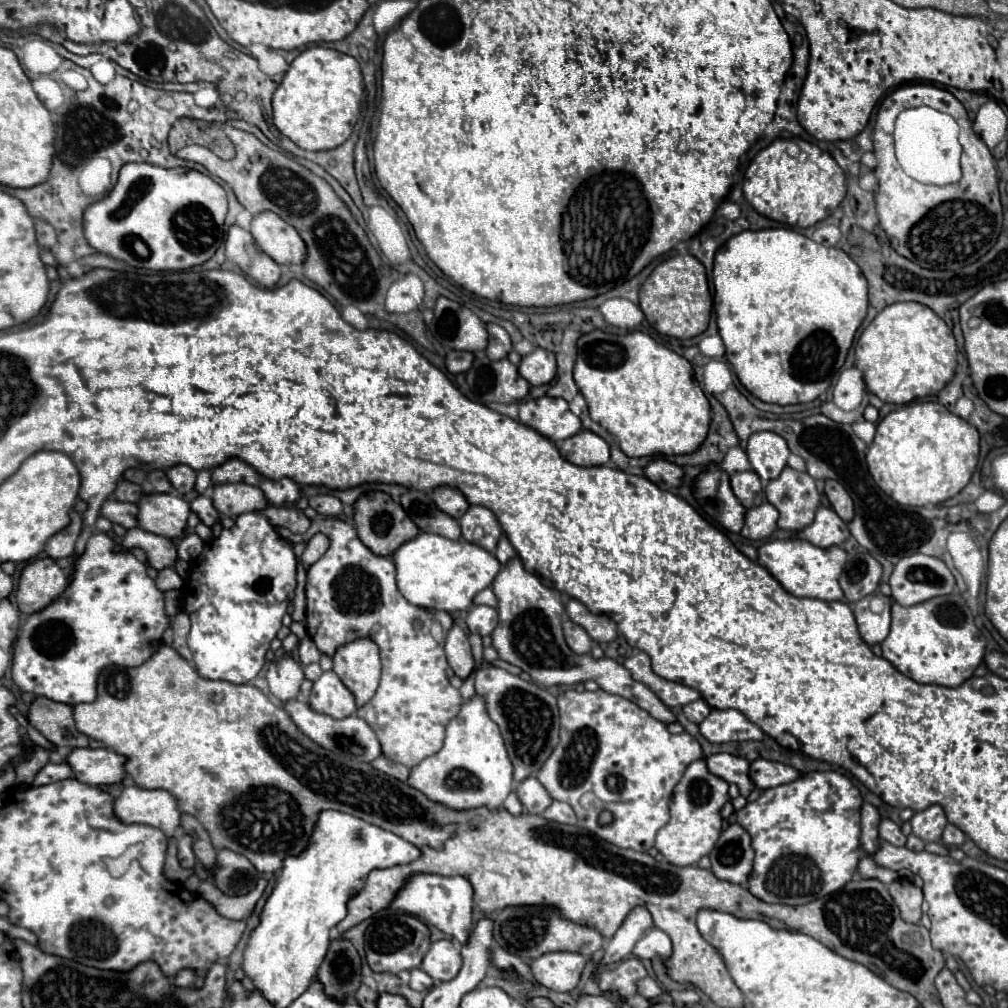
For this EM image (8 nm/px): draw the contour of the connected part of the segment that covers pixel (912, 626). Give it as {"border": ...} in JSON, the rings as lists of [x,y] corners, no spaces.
{"border":[[[960,593],[914,607],[892,603],[892,627],[890,635],[882,641],[882,657],[916,683],[958,687],[980,665],[984,649],[986,639],[974,625],[974,615]]]}

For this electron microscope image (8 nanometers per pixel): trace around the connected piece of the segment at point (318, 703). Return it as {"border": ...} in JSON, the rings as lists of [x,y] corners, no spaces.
{"border":[[[324,671],[322,677],[314,681],[310,705],[314,707],[314,711],[322,711],[336,719],[344,719],[358,709],[352,691],[340,681],[334,671]]]}

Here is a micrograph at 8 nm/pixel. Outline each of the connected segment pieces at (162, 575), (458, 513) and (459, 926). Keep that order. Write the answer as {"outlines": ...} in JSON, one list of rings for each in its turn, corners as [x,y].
{"outlines":[[[[166,567],[162,571],[158,571],[156,577],[156,585],[160,591],[170,591],[170,589],[180,589],[182,587],[182,577],[176,573],[174,567]]],[[[448,485],[432,489],[432,499],[442,511],[446,511],[454,519],[460,519],[464,515],[464,511],[470,507],[466,497],[458,489],[448,487]]],[[[412,873],[402,889],[396,893],[394,901],[390,903],[392,909],[416,915],[428,925],[438,927],[440,931],[452,935],[456,941],[466,943],[466,935],[472,927],[472,905],[474,905],[474,889],[470,881],[462,875],[444,877],[444,875],[432,875],[432,873]]]]}

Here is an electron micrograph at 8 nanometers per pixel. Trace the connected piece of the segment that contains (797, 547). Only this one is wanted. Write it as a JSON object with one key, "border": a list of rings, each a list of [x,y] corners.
{"border":[[[774,539],[758,547],[756,563],[762,565],[794,597],[814,597],[814,599],[824,599],[824,601],[844,599],[844,593],[838,585],[838,577],[846,563],[846,551],[838,545],[822,549],[802,539],[796,539],[796,541]]]}

